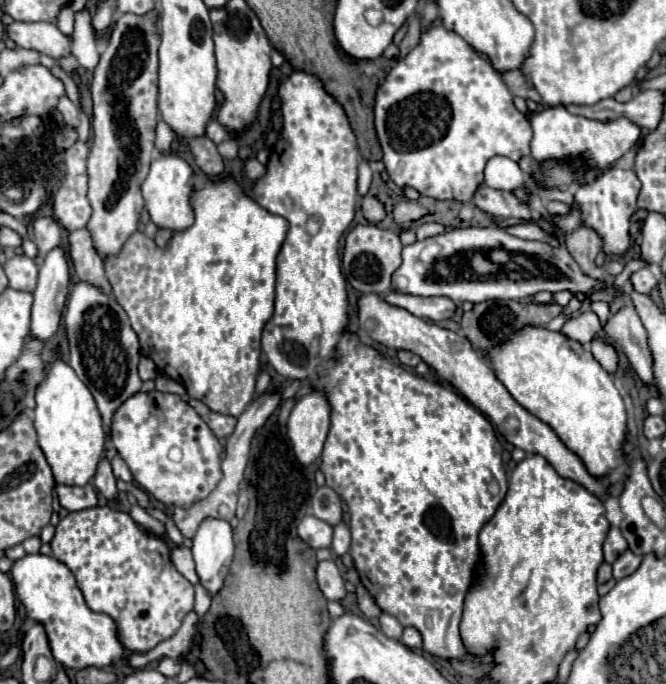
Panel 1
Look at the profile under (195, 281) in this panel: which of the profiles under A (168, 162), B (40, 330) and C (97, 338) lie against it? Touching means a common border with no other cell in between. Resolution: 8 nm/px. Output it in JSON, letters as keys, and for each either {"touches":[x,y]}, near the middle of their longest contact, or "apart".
{"A":{"touches":[192,211]},"B":{"touches":[69,261]},"C":{"touches":[120,307]}}

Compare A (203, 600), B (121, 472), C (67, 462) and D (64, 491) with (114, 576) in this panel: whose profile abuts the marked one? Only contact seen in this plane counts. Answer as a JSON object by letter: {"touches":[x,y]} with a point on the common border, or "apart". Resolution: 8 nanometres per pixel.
{"A":{"touches":[193,597]},"B":"apart","C":"apart","D":{"touches":[81,509]}}

